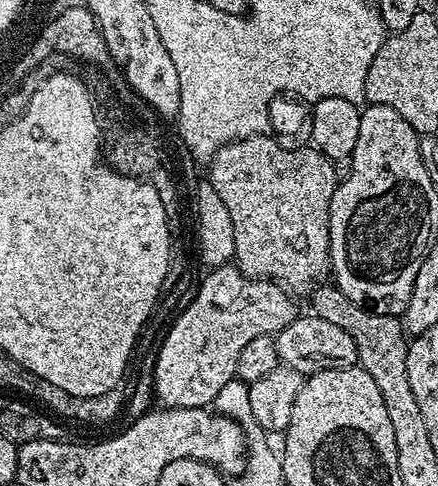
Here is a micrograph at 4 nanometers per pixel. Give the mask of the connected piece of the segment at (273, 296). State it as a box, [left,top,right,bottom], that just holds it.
[152,263,299,408]

